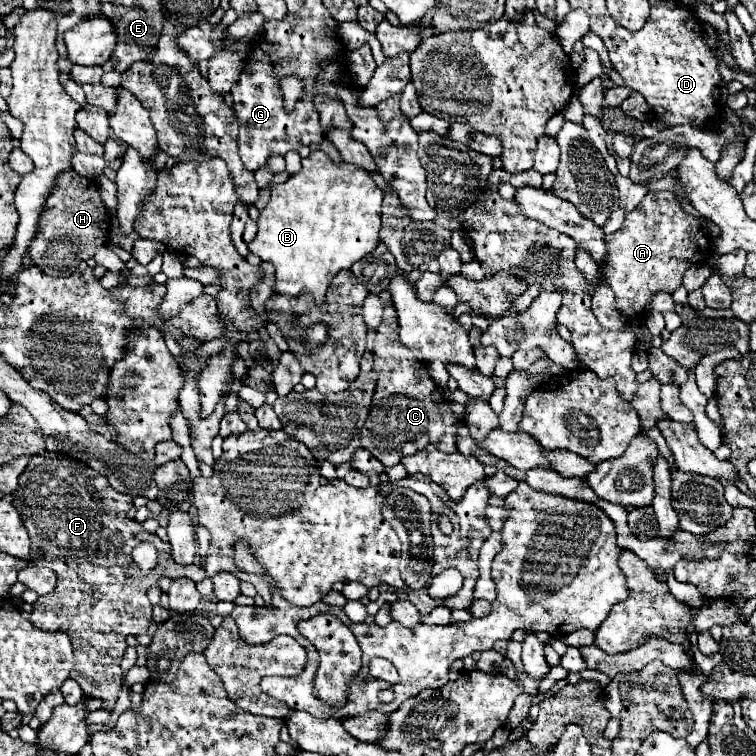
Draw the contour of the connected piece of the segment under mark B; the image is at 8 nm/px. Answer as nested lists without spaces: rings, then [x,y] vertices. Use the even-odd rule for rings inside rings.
[[[315,150],[303,158],[303,168],[297,174],[291,174],[289,180],[273,186],[269,204],[261,210],[257,220],[259,232],[249,244],[249,252],[275,266],[275,294],[299,296],[301,292],[309,292],[321,298],[325,296],[325,290],[339,270],[349,270],[353,262],[361,260],[377,246],[381,226],[381,200],[383,192],[371,180],[367,170],[345,162],[335,164],[325,152]]]

